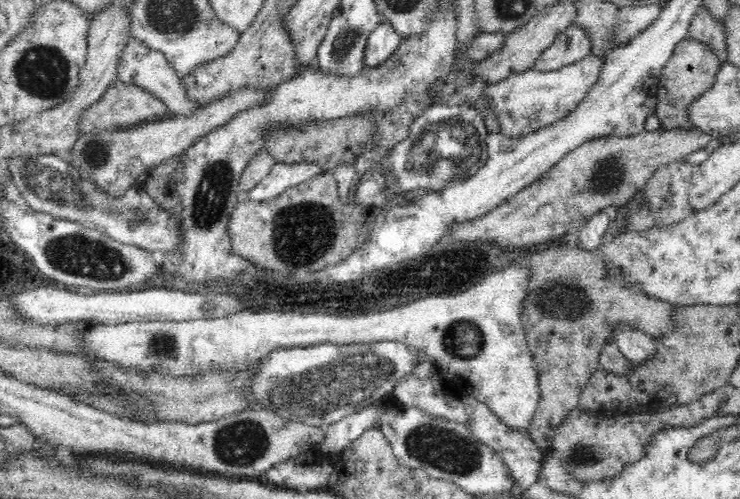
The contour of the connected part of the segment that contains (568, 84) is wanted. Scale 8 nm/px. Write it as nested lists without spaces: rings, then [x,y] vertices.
[[[591,52],[586,58],[561,70],[540,72],[531,69],[513,73],[496,84],[489,84],[484,97],[494,109],[500,132],[510,138],[518,138],[566,118],[586,98],[592,86],[598,83],[604,62],[603,57]]]

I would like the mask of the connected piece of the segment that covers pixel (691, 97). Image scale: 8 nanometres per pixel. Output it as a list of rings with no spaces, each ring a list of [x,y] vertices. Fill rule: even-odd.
[[[692,38],[681,40],[674,49],[668,63],[660,70],[657,90],[657,109],[655,113],[661,122],[661,130],[674,130],[678,127],[695,128],[688,119],[690,104],[708,92],[721,68],[720,59],[709,46]]]

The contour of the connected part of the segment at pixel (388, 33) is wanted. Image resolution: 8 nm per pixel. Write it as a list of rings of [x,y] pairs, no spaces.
[[[380,24],[367,40],[364,50],[365,66],[377,68],[386,63],[400,46],[402,38],[390,24]]]

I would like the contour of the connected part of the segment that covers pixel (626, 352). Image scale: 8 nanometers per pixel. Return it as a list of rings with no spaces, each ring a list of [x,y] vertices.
[[[620,324],[616,331],[612,336],[615,339],[614,344],[633,366],[640,366],[652,356],[656,356],[657,344],[648,334],[632,328],[629,324]]]

